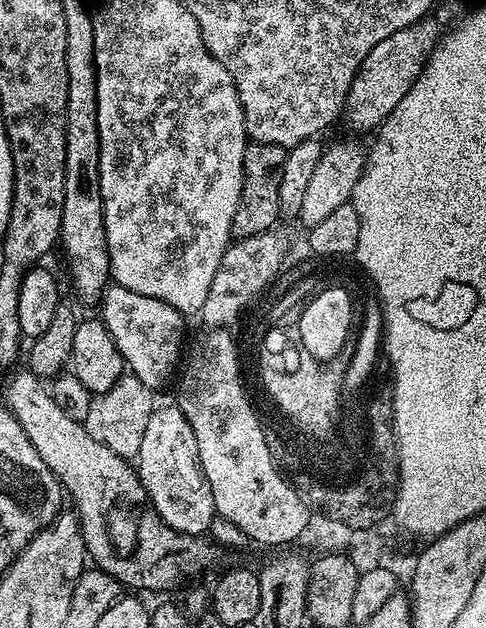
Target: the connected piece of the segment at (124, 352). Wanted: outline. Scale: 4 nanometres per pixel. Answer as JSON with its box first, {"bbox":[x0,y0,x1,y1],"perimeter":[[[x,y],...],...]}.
{"bbox":[100,284,184,390],"perimeter":[[[115,284],[107,285],[100,297],[101,304],[100,319],[113,338],[131,375],[149,388],[160,390],[170,376],[172,378],[175,375],[182,360],[180,352],[184,342],[183,313],[162,299],[148,298],[147,295],[136,294]]]}

